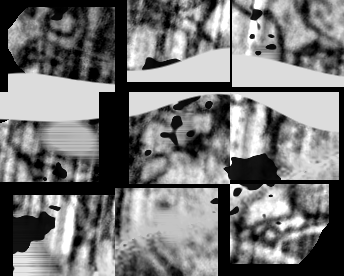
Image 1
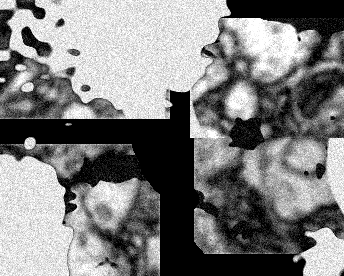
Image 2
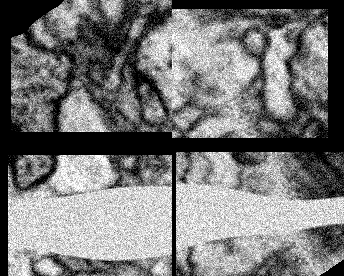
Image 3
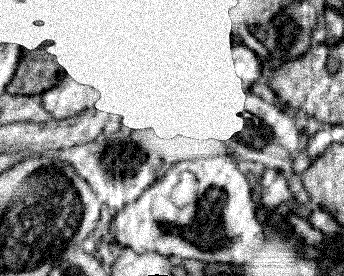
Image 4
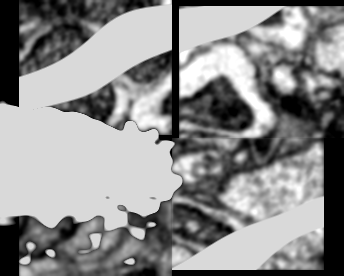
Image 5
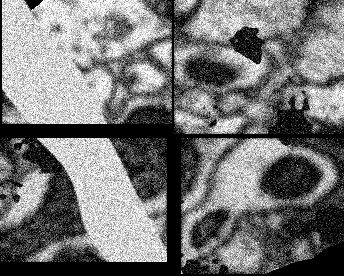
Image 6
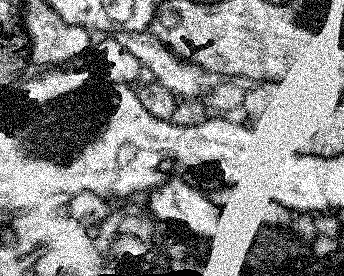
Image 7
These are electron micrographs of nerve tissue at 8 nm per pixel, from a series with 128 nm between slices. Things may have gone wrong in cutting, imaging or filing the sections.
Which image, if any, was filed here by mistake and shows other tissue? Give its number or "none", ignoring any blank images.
none

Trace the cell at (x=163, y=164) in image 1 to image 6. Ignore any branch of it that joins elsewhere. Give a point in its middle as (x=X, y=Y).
(x=230, y=103)

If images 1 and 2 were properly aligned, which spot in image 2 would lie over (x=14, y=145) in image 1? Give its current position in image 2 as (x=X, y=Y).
(x=287, y=231)

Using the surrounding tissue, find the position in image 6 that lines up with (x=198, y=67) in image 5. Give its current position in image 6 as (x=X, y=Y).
(x=243, y=150)

